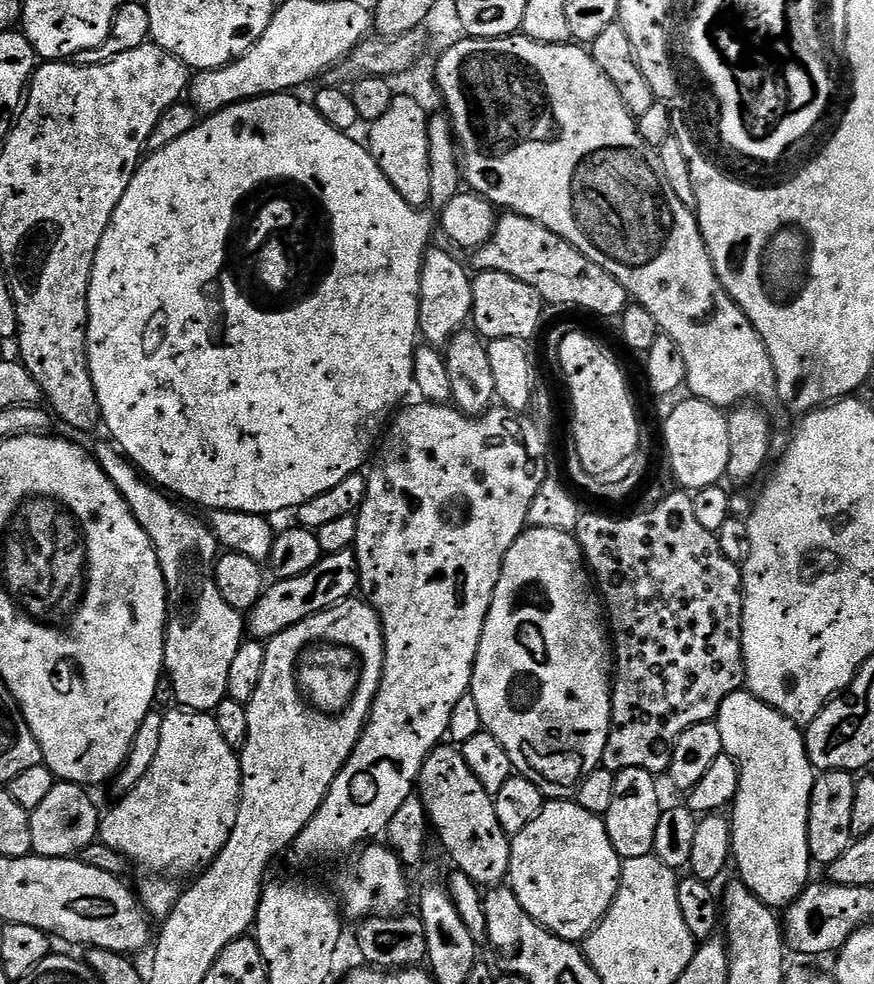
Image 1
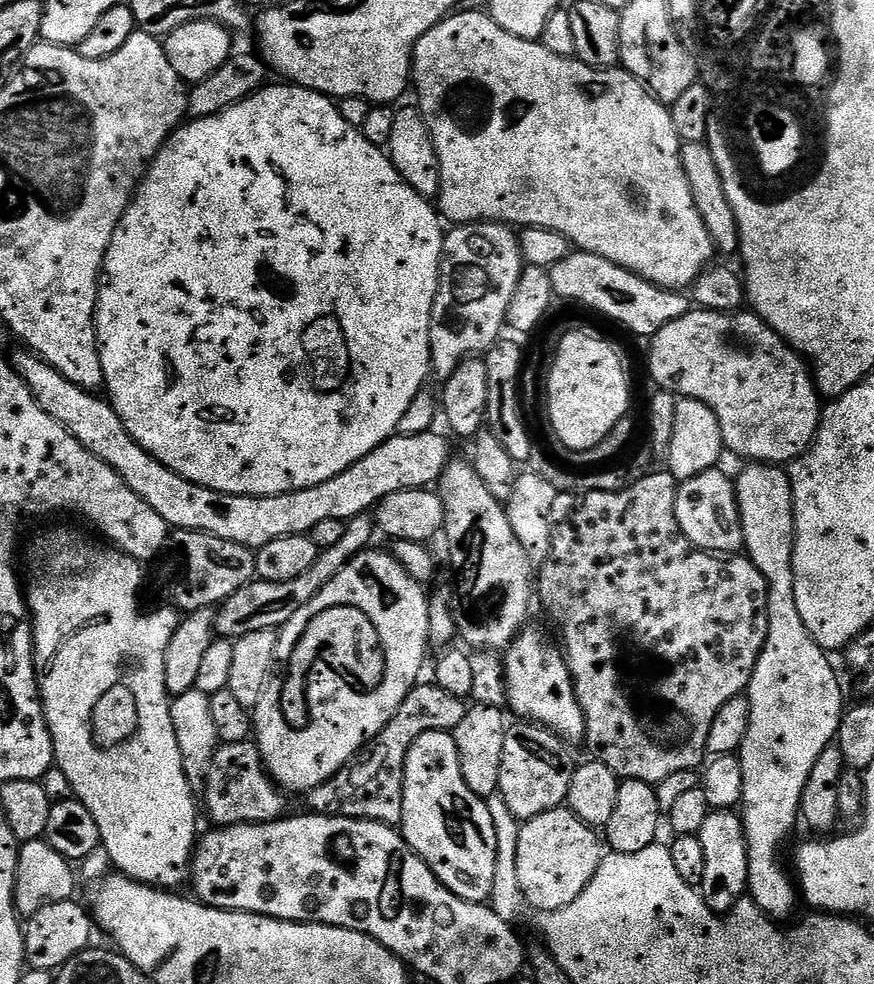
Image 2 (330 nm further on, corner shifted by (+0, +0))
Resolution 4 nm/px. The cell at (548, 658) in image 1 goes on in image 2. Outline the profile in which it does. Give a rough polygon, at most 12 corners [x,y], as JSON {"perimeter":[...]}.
{"perimeter":[[521,631],[506,649],[507,707],[565,742],[584,715],[563,651]]}

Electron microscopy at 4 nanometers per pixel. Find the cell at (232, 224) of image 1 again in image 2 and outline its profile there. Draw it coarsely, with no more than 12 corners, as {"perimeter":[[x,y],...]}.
{"perimeter":[[329,97],[181,123],[104,388],[215,492],[330,482],[432,370],[445,229]]}

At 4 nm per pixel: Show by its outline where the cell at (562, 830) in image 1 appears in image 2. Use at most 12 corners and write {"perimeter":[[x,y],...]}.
{"perimeter":[[567,806],[521,823],[524,903],[562,910],[602,859],[597,829]]}

